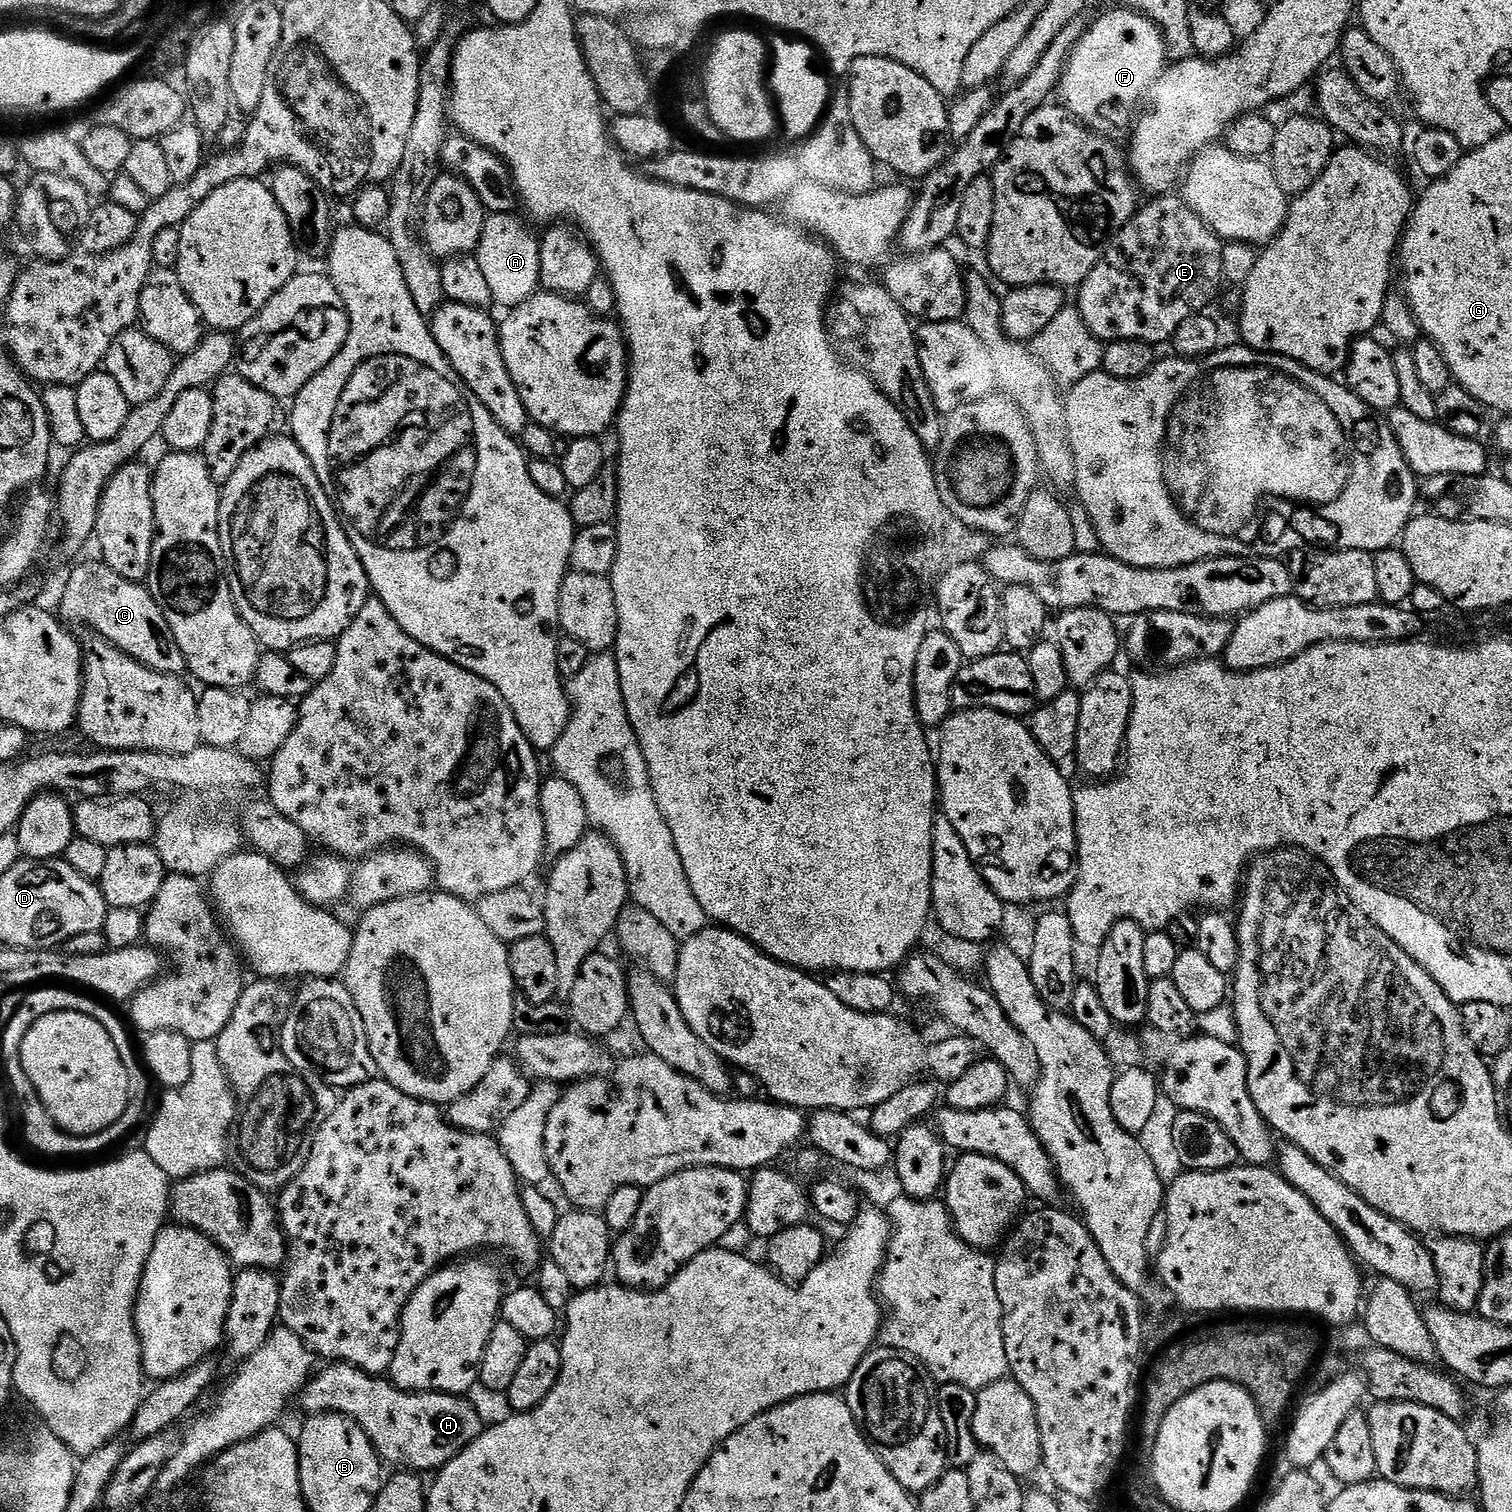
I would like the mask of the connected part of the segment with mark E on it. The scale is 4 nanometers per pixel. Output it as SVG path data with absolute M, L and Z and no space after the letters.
M1176 194L1152 198L1128 221L1107 248L1090 274L1080 283L1078 307L1086 326L1101 342L1137 340L1163 346L1175 337L1178 326L1186 318L1201 315L1216 296L1220 284L1225 283L1222 254L1225 241L1209 228L1190 206Z

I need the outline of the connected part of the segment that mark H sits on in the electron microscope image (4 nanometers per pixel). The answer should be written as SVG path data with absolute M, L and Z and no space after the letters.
M339 1362L328 1366L325 1372L317 1371L313 1375L300 1393L298 1404L301 1404L308 1414L347 1416L364 1431L366 1438L370 1438L370 1442L376 1447L377 1456L385 1465L393 1464L396 1470L411 1470L416 1474L432 1474L445 1468L459 1452L472 1445L486 1427L486 1421L480 1417L479 1410L463 1395L446 1392L404 1392L397 1388L391 1379L372 1376L360 1368L353 1368L351 1364Z

